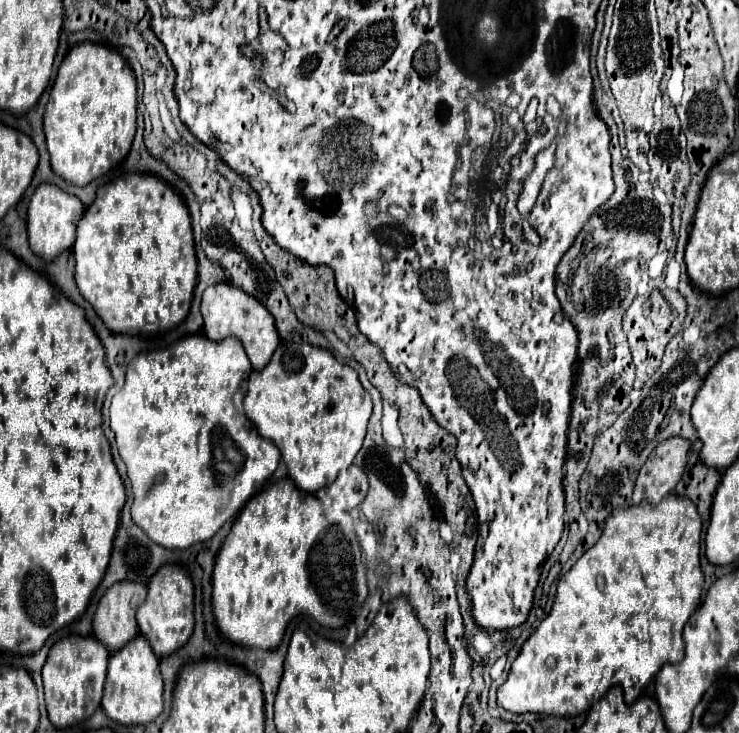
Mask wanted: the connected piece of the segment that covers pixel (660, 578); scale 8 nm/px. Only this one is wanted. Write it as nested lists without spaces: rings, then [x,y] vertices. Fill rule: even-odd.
[[[668,496],[662,498],[658,504],[650,506],[648,502],[642,502],[638,506],[630,506],[626,510],[614,510],[604,526],[604,532],[600,540],[584,552],[584,556],[566,572],[560,582],[558,582],[558,592],[554,600],[554,608],[550,614],[540,622],[540,626],[530,634],[530,638],[524,642],[518,658],[514,660],[510,674],[506,682],[498,688],[498,706],[506,708],[508,712],[514,714],[524,714],[524,712],[536,712],[536,714],[550,714],[550,716],[578,716],[586,710],[592,708],[592,704],[608,694],[608,690],[614,686],[620,692],[620,698],[628,704],[632,704],[638,696],[640,690],[658,674],[660,666],[668,662],[680,662],[684,658],[684,640],[682,640],[682,628],[688,622],[690,614],[696,612],[700,606],[700,596],[702,596],[702,584],[704,576],[700,570],[700,532],[702,532],[702,520],[696,510],[696,506],[688,498],[680,496]],[[548,662],[554,662],[554,666],[548,666]]]

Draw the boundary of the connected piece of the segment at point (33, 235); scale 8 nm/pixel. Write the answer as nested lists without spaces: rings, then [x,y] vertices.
[[[42,184],[36,188],[36,192],[30,198],[28,204],[28,238],[30,238],[30,248],[34,250],[36,256],[40,256],[42,260],[56,260],[64,250],[70,250],[74,246],[76,240],[76,224],[84,214],[84,204],[60,190],[54,184]]]

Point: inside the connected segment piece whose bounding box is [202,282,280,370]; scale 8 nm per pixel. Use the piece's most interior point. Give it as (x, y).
(228, 311)

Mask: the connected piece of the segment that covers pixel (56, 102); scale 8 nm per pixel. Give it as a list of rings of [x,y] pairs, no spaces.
[[[94,42],[76,44],[64,58],[44,114],[52,170],[66,182],[86,186],[102,176],[114,156],[126,158],[136,132],[136,80],[126,60]]]

